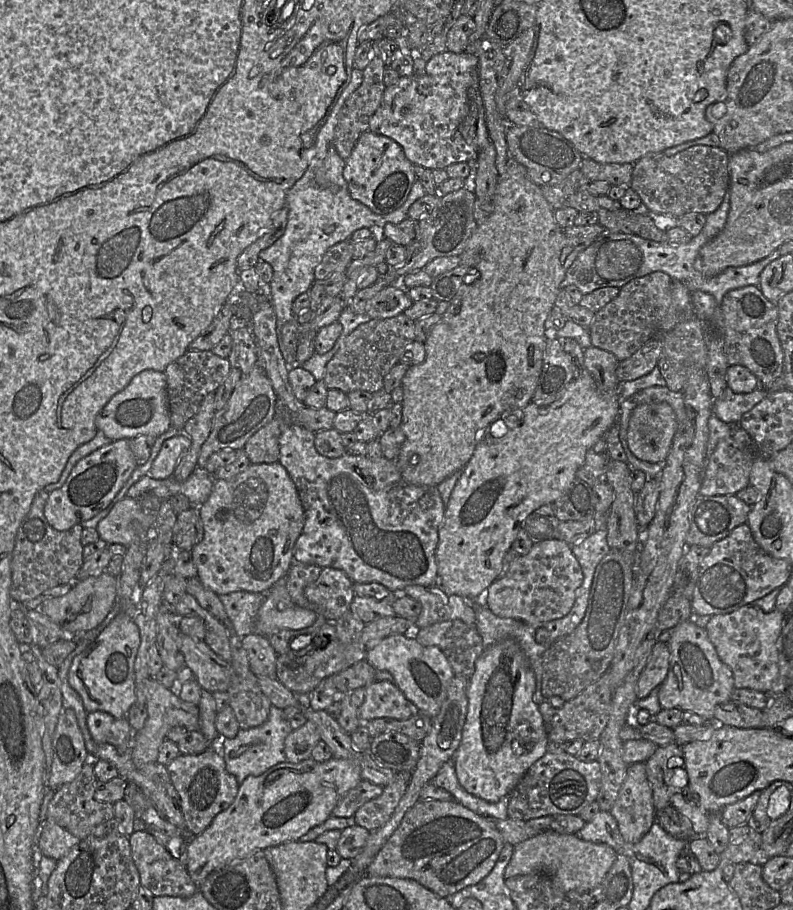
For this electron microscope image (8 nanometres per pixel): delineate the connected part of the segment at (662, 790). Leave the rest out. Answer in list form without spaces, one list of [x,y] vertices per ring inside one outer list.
[[[677,744],[658,746],[654,754],[645,762],[646,773],[653,790],[653,801],[656,811],[671,805],[671,796],[681,791],[670,783],[670,769],[674,766],[682,767],[683,782],[687,783],[687,773],[684,770],[684,756],[682,748]]]

